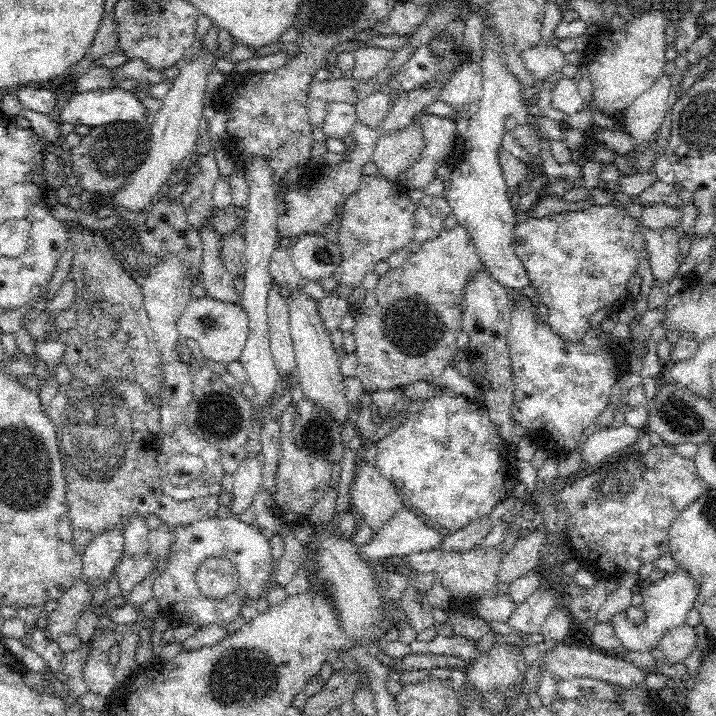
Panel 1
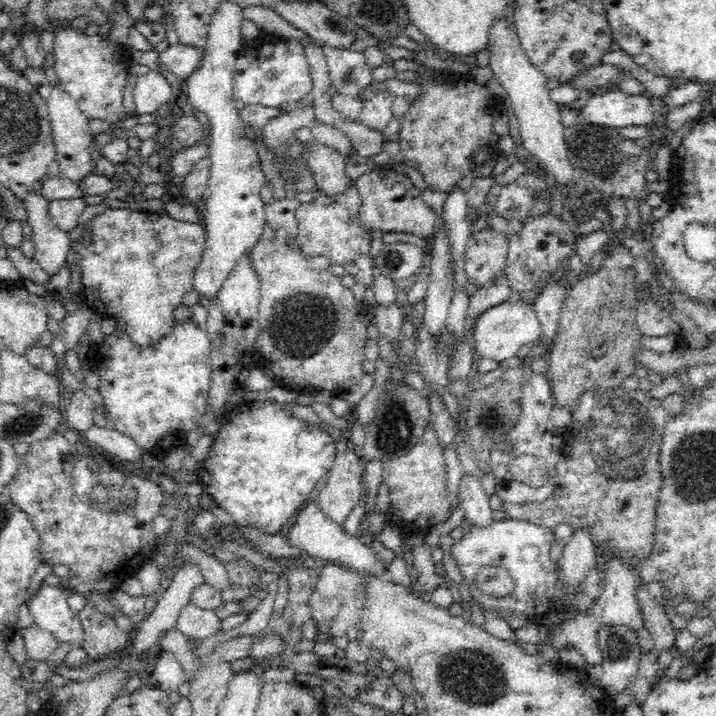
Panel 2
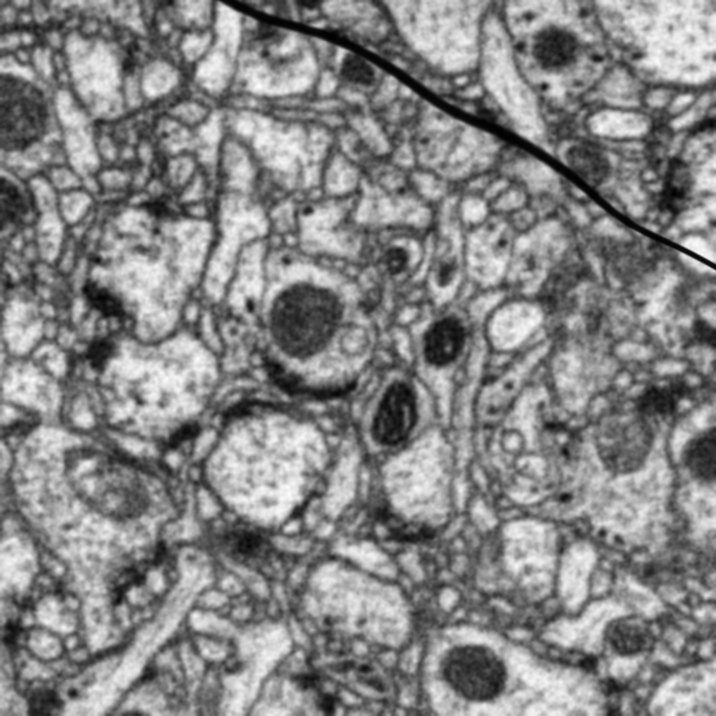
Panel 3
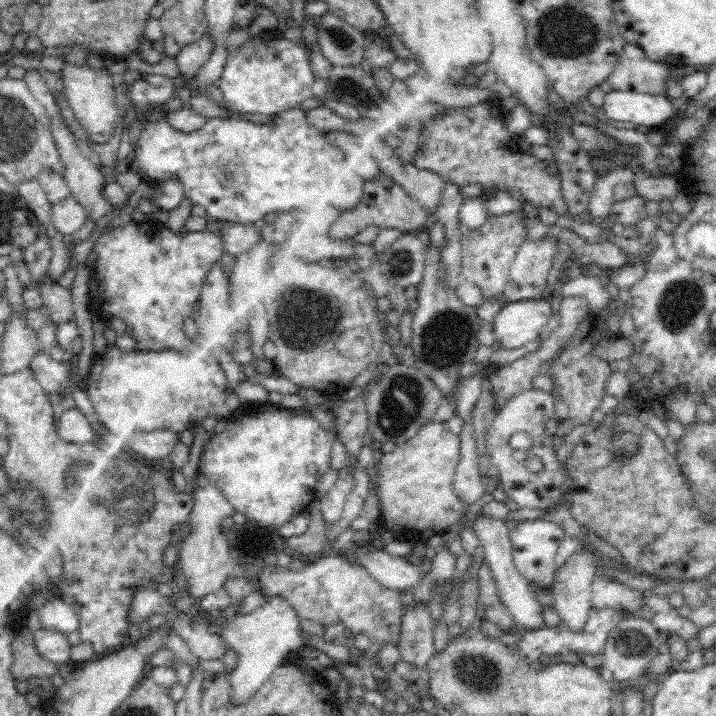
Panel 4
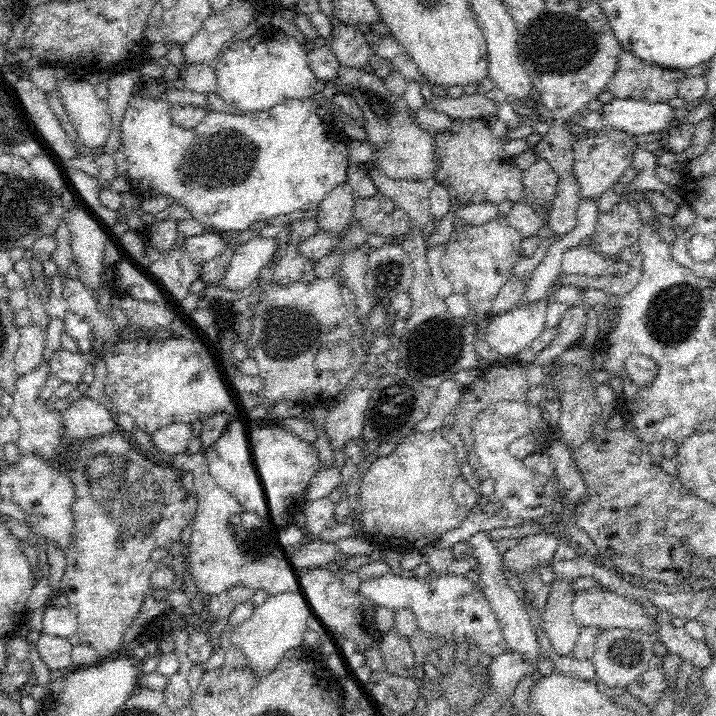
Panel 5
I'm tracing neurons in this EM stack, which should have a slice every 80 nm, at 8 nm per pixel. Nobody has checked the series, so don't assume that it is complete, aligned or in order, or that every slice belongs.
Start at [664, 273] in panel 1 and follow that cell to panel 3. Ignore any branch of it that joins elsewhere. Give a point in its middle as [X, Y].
[51, 232]

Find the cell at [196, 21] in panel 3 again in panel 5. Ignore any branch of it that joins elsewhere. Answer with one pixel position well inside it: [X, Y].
[188, 15]

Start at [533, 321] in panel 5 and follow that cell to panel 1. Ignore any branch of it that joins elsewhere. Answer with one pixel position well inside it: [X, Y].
[220, 328]

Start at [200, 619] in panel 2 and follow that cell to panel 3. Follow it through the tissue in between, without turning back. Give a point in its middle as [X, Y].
[261, 647]

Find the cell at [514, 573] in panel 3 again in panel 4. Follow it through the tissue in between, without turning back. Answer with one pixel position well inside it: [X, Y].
[534, 544]

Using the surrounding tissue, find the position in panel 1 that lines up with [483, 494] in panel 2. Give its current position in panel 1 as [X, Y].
[232, 494]

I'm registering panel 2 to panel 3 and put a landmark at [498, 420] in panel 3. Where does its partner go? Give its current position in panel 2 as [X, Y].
[496, 424]

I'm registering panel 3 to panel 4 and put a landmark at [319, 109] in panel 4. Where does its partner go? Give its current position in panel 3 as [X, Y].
[328, 95]

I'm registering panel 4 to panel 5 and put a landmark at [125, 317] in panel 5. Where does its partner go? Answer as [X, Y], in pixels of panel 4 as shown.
[107, 330]

